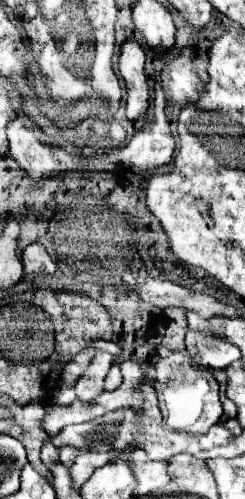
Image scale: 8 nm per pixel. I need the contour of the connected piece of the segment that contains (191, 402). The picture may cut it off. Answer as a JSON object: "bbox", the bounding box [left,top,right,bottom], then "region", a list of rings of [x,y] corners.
{"bbox":[154,351,222,433],"region":[[[172,351],[168,357],[154,365],[154,389],[158,393],[158,407],[164,417],[164,425],[174,431],[204,433],[208,427],[220,421],[222,403],[218,399],[218,381],[210,369],[198,365],[200,355],[188,355],[186,351]]]}

